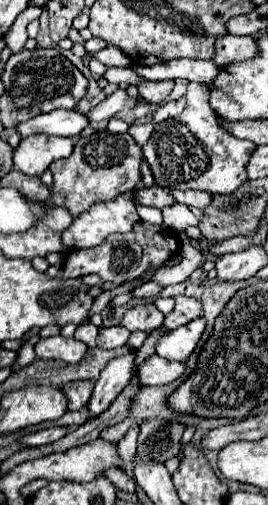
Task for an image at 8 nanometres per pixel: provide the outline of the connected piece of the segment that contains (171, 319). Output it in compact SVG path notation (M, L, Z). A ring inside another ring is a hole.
M179 295L175 297L175 309L165 315L165 327L167 329L177 329L181 325L187 325L191 319L197 319L201 315L201 305L195 301L195 297L185 297Z

